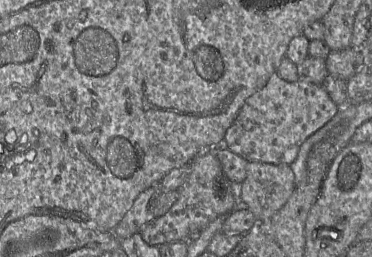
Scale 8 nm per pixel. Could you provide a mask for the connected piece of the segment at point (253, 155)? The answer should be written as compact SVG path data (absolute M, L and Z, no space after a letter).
M275 72L263 88L246 99L227 129L222 146L247 162L290 165L297 158L302 143L338 110L322 85L300 78L287 82Z

